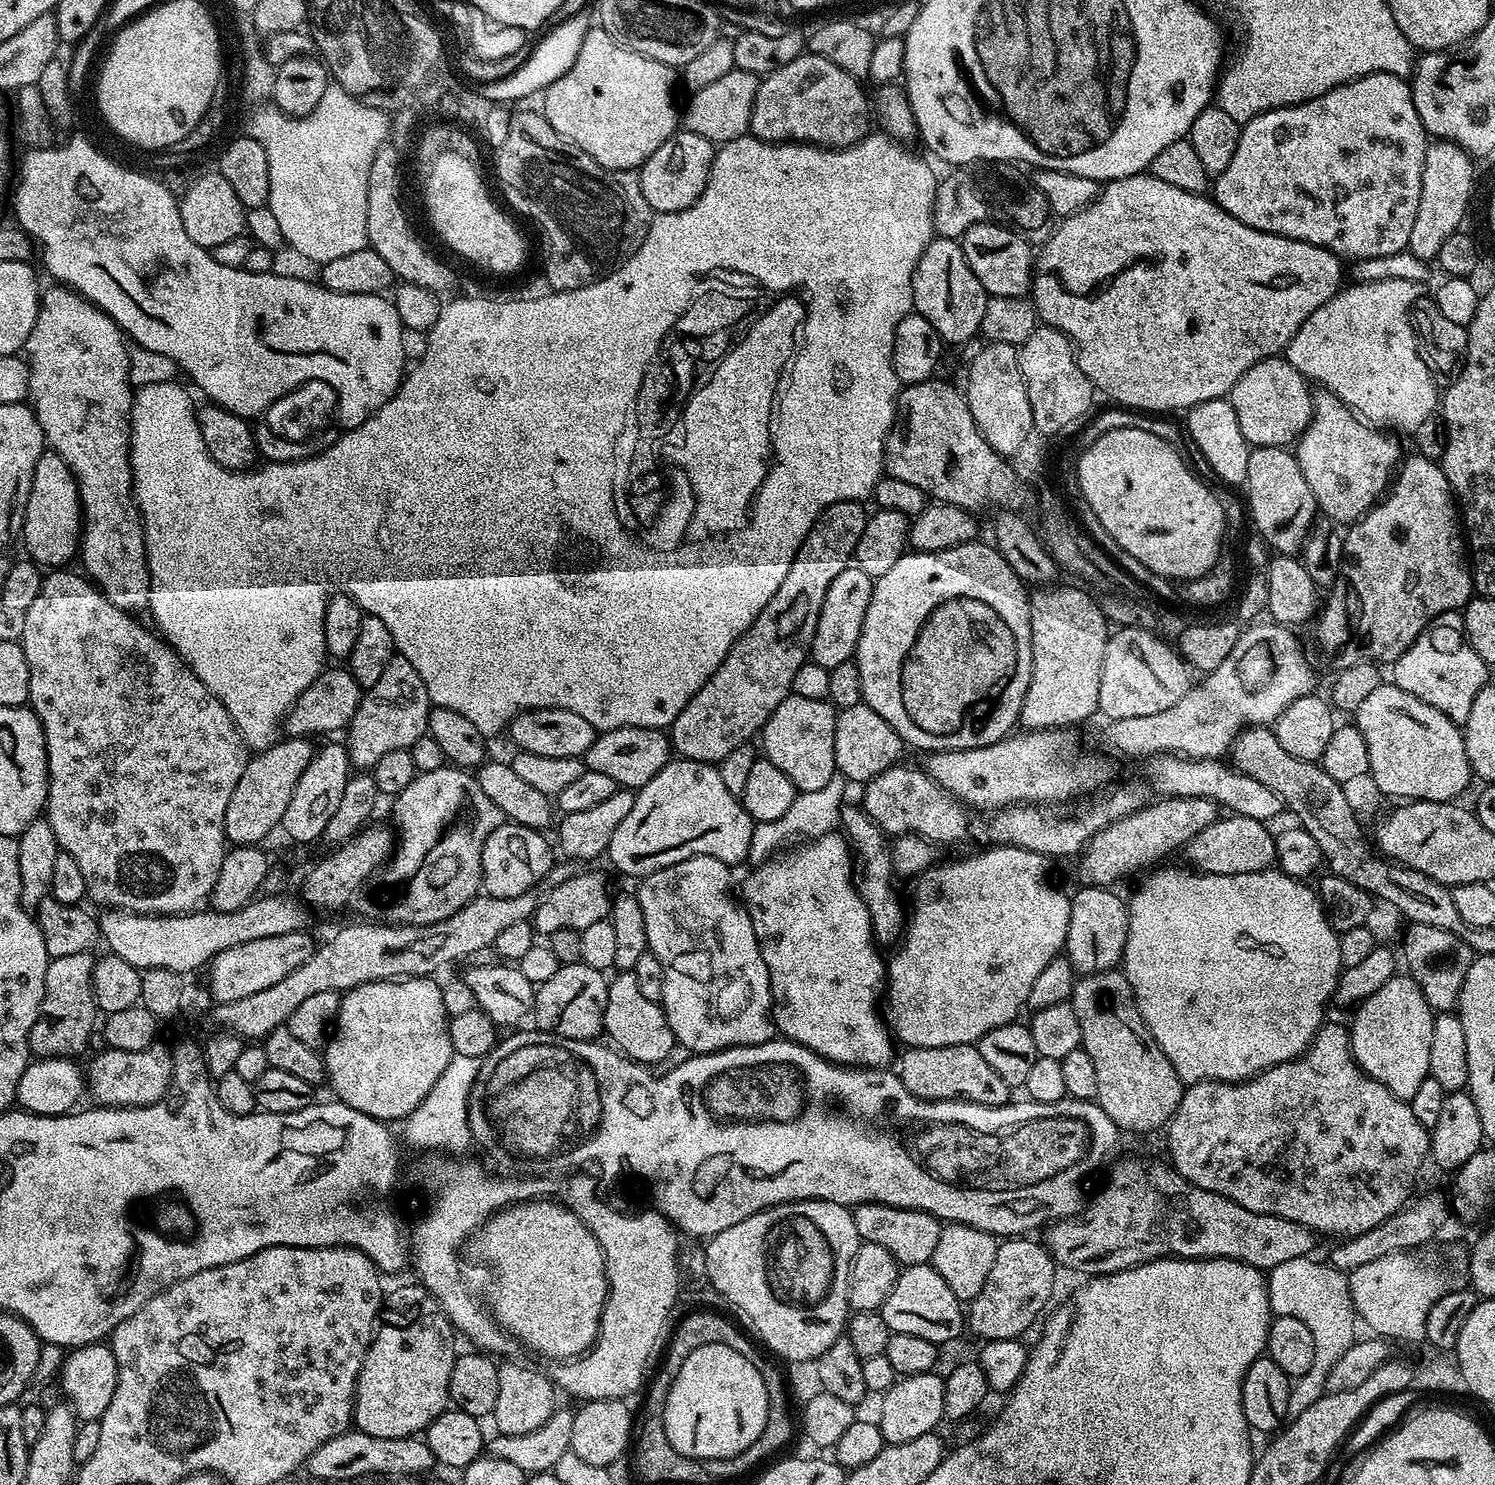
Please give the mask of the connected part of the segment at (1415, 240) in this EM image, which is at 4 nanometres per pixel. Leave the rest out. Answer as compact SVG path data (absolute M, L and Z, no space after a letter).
M1442 142L1428 145L1426 162L1422 170L1422 194L1418 198L1418 214L1414 218L1414 230L1410 230L1410 242L1407 251L1418 258L1432 262L1442 250L1442 242L1450 234L1461 231L1464 215L1468 212L1468 203L1474 200L1468 187L1468 162L1456 149Z

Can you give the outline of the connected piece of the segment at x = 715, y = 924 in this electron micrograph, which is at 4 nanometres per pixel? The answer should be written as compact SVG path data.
M691 856L690 858L686 858L682 862L674 862L674 866L666 866L662 870L658 870L654 874L650 874L649 876L643 877L639 881L640 884L640 892L638 891L638 899L640 902L641 910L642 910L642 919L645 923L645 938L647 940L647 951L653 952L658 958L658 962L662 962L662 966L664 967L664 999L662 1001L662 1007L664 1009L664 1016L668 1020L668 1025L670 1026L670 1030L676 1036L676 1043L682 1049L689 1048L687 1051L692 1054L703 1054L705 1052L720 1052L723 1048L737 1048L738 1046L750 1046L751 1044L761 1044L762 1042L766 1042L767 1040L773 1039L774 1036L774 1025L772 1022L772 991L770 990L770 978L768 977L768 971L766 970L766 962L762 958L762 954L760 953L760 943L758 942L758 938L754 934L754 924L750 922L750 918L748 917L748 909L744 907L743 903L739 899L736 900L732 897L732 876L730 873L729 865L723 864L718 858L710 858L709 856Z

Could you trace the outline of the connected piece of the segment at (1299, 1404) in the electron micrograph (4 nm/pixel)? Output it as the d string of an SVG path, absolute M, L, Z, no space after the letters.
M1312 1256L1290 1258L1290 1262L1282 1262L1278 1266L1274 1266L1266 1276L1268 1301L1272 1307L1273 1317L1285 1315L1298 1318L1298 1322L1302 1322L1310 1329L1310 1335L1314 1337L1314 1366L1310 1366L1310 1370L1306 1374L1295 1377L1288 1403L1289 1417L1302 1414L1302 1410L1306 1410L1306 1406L1314 1406L1314 1402L1318 1402L1318 1398L1326 1395L1328 1392L1326 1378L1330 1374L1330 1370L1334 1370L1334 1362L1338 1362L1338 1358L1342 1358L1342 1354L1346 1354L1346 1350L1350 1350L1350 1346L1355 1344L1358 1339L1358 1333L1356 1333L1358 1317L1350 1294L1348 1273L1339 1272L1330 1262L1324 1261L1323 1264L1322 1261L1316 1259Z

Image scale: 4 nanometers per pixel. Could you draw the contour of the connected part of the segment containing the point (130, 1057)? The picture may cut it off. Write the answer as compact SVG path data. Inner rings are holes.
M153 1046L143 1050L108 1048L97 1051L88 1072L86 1068L86 1084L89 1089L92 1087L92 1096L96 1099L93 1101L100 1106L143 1108L163 1100L170 1088L165 1084L160 1084L160 1080L173 1083L174 1056L171 1051L164 1056L167 1050L169 1049L164 1046ZM160 1072L164 1072L164 1076L160 1076Z

